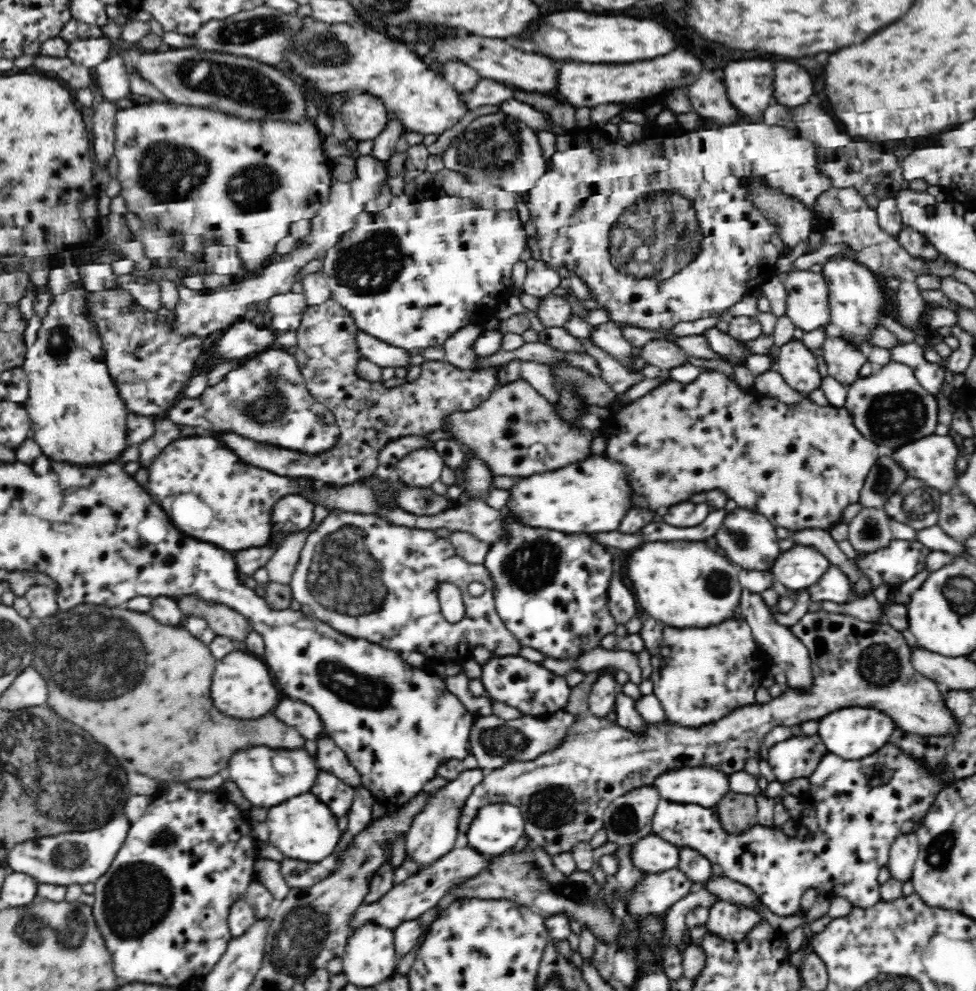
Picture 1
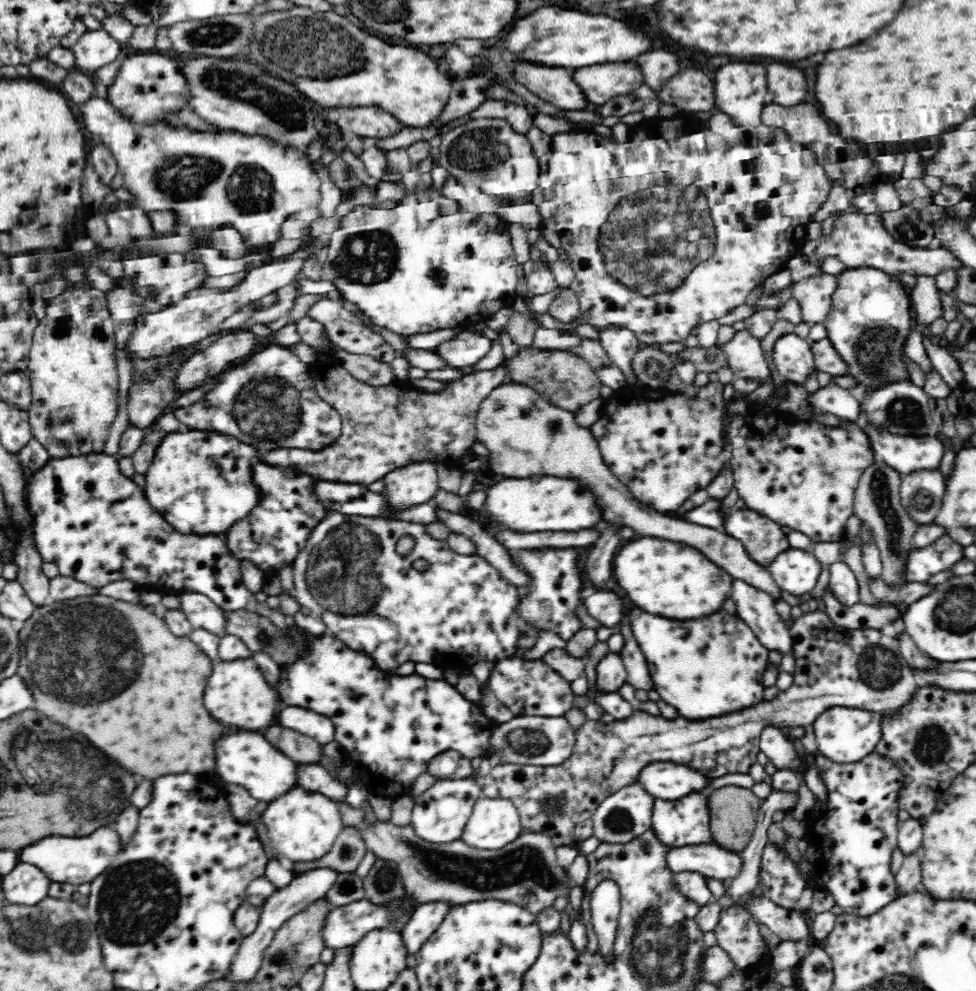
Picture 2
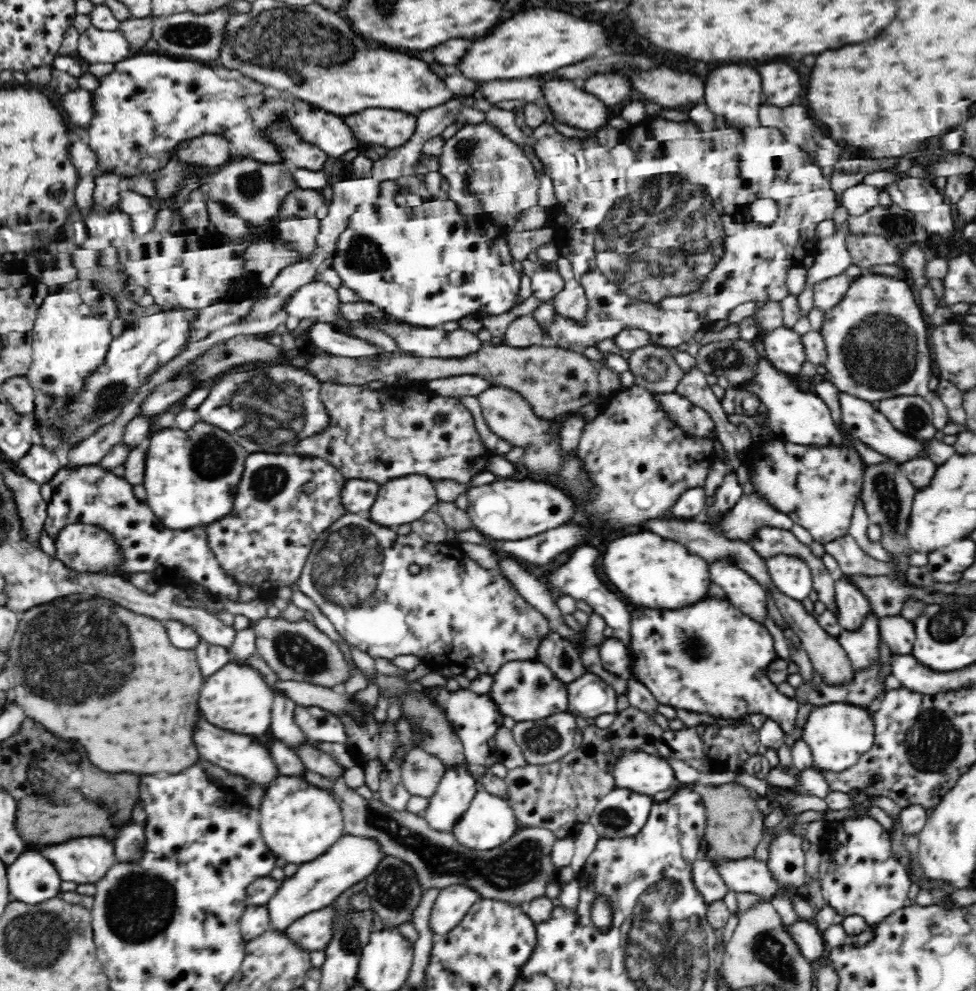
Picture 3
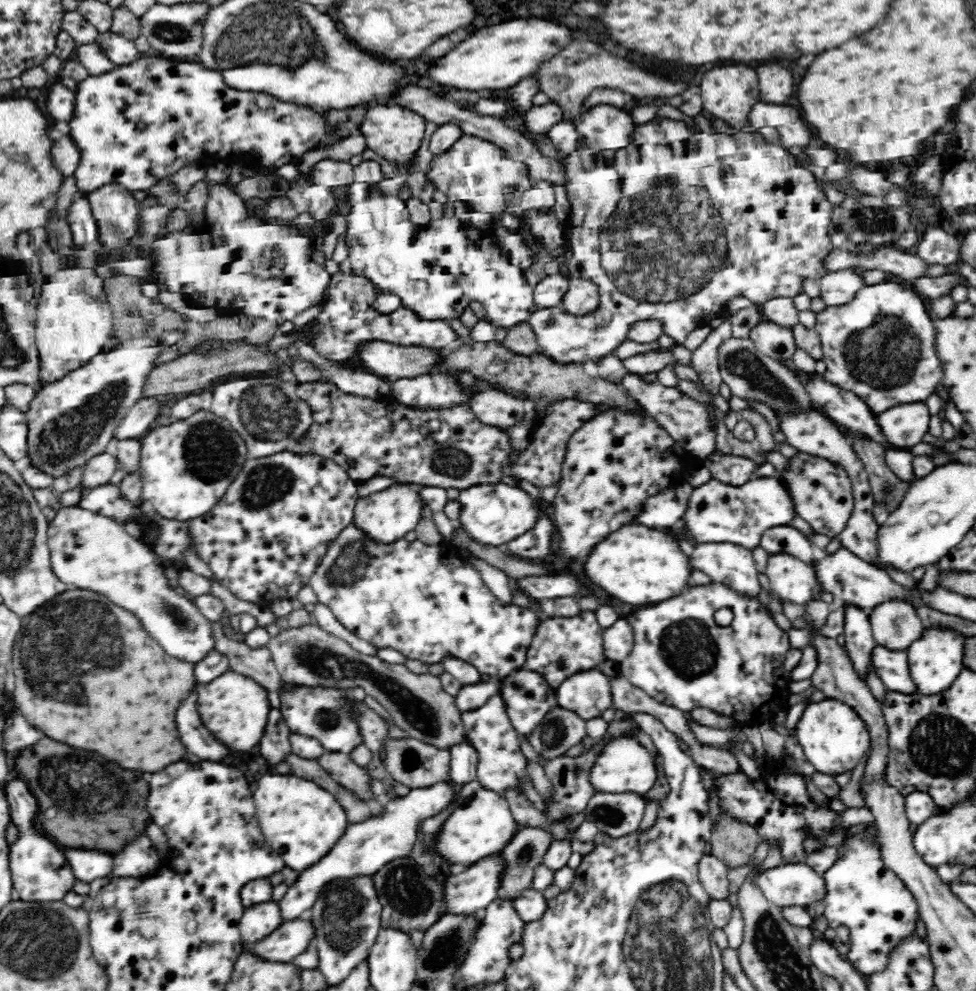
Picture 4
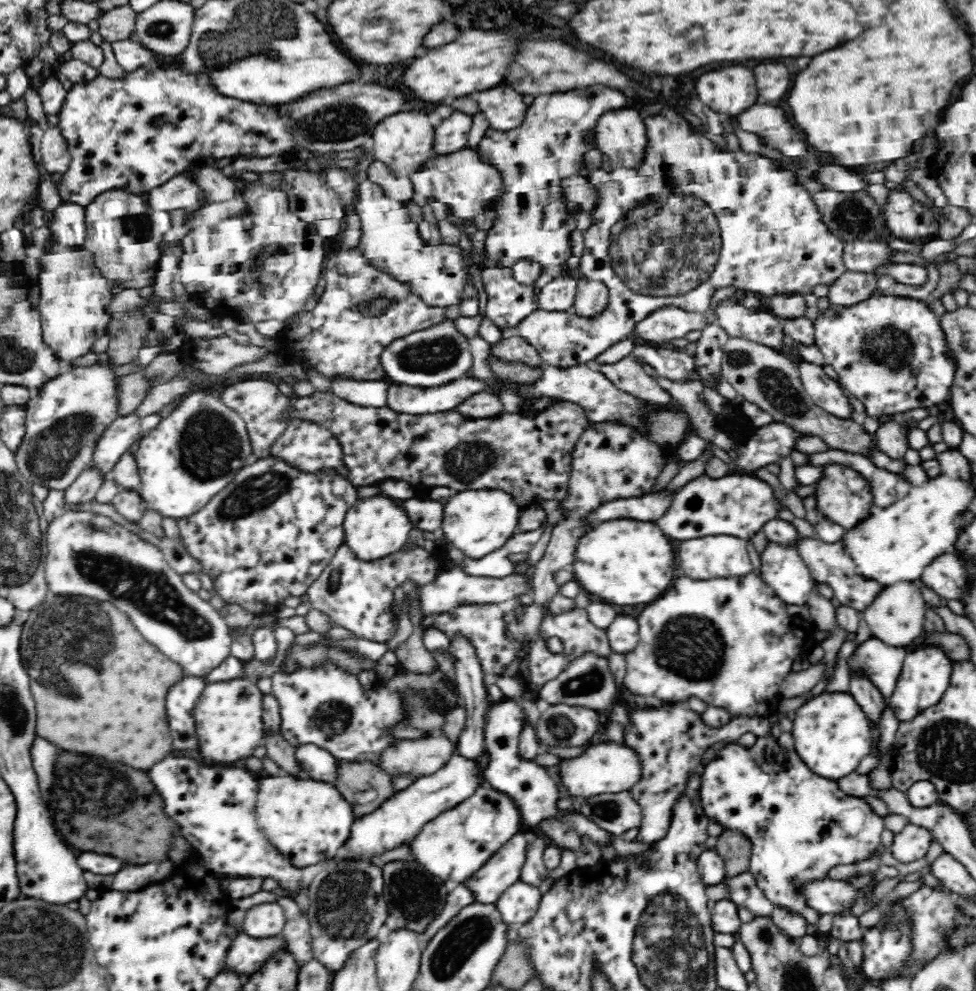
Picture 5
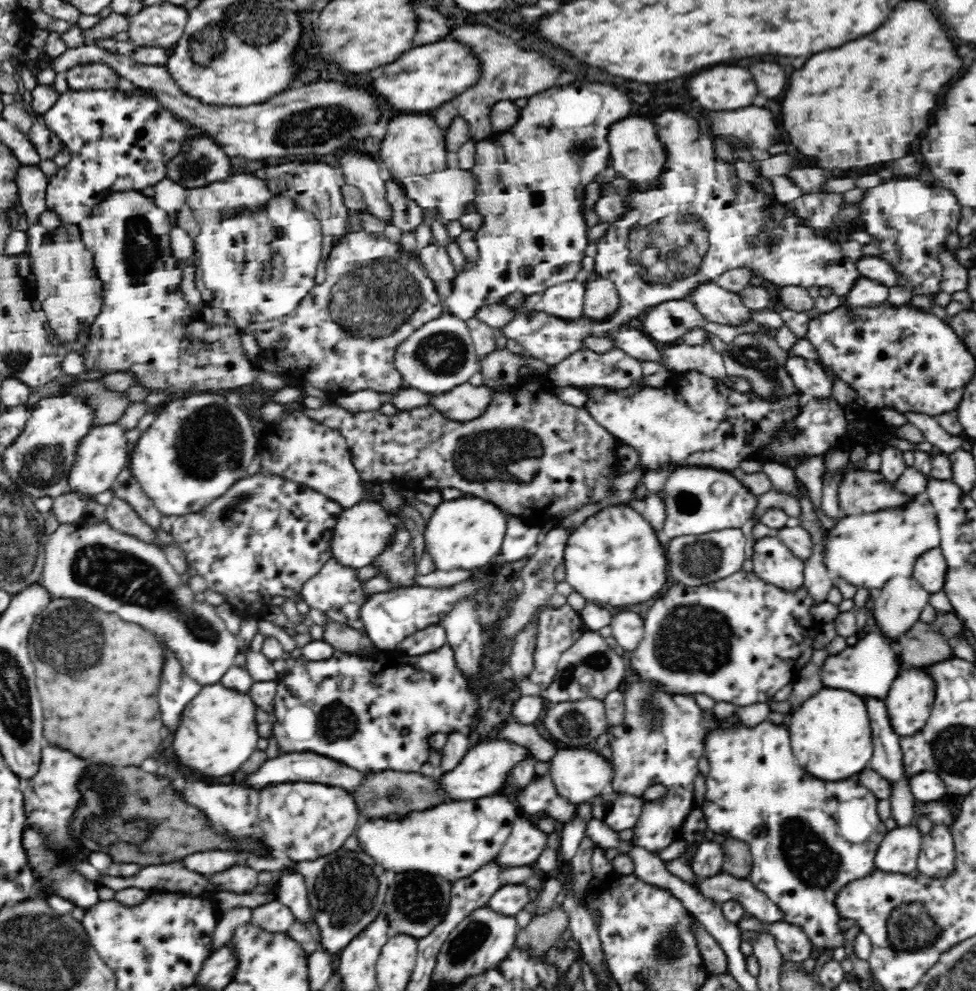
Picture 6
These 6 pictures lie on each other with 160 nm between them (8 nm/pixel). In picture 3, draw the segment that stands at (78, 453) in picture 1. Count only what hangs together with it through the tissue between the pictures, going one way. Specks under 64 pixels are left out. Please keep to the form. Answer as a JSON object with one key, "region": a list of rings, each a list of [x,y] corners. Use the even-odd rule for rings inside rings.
{"region":[[[80,278],[48,294],[38,307],[33,324],[33,358],[25,377],[34,391],[32,415],[36,426],[52,427],[52,433],[62,441],[62,448],[57,449],[62,457],[77,445],[68,441],[65,416],[73,398],[86,386],[86,380],[103,365],[113,339],[110,323],[116,317],[117,305],[113,295],[98,290],[92,281]]]}

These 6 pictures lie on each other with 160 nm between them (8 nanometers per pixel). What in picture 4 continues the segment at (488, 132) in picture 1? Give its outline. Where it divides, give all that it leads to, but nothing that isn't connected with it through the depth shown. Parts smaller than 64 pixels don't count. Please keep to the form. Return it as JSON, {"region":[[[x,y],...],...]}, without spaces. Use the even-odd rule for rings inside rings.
{"region":[[[463,134],[447,151],[433,155],[428,179],[451,201],[463,200],[476,212],[495,216],[507,212],[514,217],[529,210],[552,211],[554,190],[547,182],[530,178],[528,166],[509,157],[500,147],[472,135]]]}

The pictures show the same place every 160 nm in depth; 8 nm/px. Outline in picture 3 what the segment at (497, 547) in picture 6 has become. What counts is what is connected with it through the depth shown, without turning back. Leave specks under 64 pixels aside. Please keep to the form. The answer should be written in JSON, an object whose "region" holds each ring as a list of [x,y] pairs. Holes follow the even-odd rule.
{"region":[[[498,479],[495,481],[484,484],[482,486],[467,489],[469,496],[469,507],[467,510],[473,528],[480,531],[490,538],[497,541],[513,541],[522,540],[523,538],[530,538],[536,536],[541,532],[546,532],[552,528],[558,528],[562,524],[572,522],[572,518],[576,516],[576,499],[574,499],[566,490],[562,489],[556,484],[534,481],[532,479]]]}

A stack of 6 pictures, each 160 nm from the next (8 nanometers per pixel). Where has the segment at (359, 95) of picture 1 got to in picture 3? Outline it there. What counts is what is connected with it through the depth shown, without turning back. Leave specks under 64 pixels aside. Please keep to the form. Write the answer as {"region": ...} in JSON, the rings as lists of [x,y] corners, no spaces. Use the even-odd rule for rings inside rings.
{"region":[[[366,108],[366,110],[344,117],[343,120],[358,140],[364,144],[373,144],[381,151],[397,148],[409,142],[408,138],[414,135],[417,123],[417,118],[412,114],[408,116],[400,110],[386,108]]]}

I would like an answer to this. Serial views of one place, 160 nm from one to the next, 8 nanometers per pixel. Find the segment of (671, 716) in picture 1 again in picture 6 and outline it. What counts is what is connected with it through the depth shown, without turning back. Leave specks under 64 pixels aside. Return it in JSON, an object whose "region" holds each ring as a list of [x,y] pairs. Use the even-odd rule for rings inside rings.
{"region":[[[739,570],[728,578],[718,580],[717,582],[710,582],[710,584],[703,586],[688,587],[686,584],[678,583],[664,594],[664,598],[656,600],[648,608],[646,618],[644,618],[643,637],[639,643],[640,646],[634,652],[630,652],[630,666],[632,666],[632,670],[636,672],[640,680],[660,685],[670,694],[706,694],[716,702],[730,702],[736,707],[750,706],[758,703],[768,704],[778,690],[796,680],[801,668],[811,660],[812,654],[815,652],[813,641],[816,632],[812,628],[816,624],[810,618],[808,611],[811,606],[817,603],[810,597],[805,587],[802,590],[798,590],[798,592],[785,592],[778,586],[773,586],[773,584],[762,581],[754,571],[746,572]]]}

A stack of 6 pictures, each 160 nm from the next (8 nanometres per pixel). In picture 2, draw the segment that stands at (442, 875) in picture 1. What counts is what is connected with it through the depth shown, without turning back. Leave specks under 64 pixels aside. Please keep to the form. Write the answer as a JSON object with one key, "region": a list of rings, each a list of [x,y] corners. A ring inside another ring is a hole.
{"region":[[[409,894],[388,902],[388,904],[376,904],[364,898],[356,900],[344,906],[334,907],[327,916],[323,933],[326,946],[332,949],[345,949],[352,947],[364,934],[368,934],[370,930],[393,928],[393,924],[404,915],[410,916],[421,902],[414,900]]]}

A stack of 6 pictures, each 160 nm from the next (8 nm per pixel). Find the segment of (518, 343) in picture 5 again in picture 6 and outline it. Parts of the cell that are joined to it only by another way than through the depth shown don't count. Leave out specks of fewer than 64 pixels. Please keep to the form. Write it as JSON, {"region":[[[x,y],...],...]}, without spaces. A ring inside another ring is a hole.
{"region":[[[506,347],[497,348],[481,360],[481,373],[488,387],[513,387],[519,384],[518,372],[522,367],[540,374],[542,378],[550,370],[549,364],[530,356],[525,349],[520,353],[513,353]]]}

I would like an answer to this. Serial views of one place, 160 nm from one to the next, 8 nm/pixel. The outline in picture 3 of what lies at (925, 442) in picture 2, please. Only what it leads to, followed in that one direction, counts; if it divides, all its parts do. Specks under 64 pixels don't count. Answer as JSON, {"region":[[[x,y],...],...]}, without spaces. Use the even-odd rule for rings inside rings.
{"region":[[[840,393],[840,406],[843,412],[843,424],[849,427],[851,434],[855,434],[864,444],[876,449],[880,455],[886,457],[886,462],[896,463],[902,466],[906,461],[916,457],[928,457],[927,447],[920,440],[916,440],[899,430],[870,403],[851,394]]]}

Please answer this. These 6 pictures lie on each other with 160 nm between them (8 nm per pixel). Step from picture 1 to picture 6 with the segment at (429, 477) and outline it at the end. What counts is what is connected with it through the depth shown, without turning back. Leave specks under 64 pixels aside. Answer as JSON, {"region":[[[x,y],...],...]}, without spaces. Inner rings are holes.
{"region":[[[362,501],[339,514],[331,538],[331,554],[344,566],[364,568],[372,564],[374,559],[393,543],[398,532],[399,526],[396,521],[392,521],[392,514],[386,507],[384,508],[380,502]]]}

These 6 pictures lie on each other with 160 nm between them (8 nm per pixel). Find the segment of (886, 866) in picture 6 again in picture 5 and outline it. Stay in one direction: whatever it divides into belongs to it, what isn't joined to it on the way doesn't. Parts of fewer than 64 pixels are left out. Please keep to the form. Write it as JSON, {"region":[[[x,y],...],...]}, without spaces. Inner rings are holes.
{"region":[[[909,823],[901,832],[895,834],[894,842],[889,850],[898,862],[908,864],[908,862],[924,858],[934,841],[937,841],[937,838],[933,837],[930,829]]]}

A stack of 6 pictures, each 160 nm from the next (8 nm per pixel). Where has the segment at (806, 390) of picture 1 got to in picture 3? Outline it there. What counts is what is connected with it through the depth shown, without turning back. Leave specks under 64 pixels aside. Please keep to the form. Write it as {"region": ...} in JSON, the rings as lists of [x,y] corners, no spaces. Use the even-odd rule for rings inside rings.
{"region":[[[782,325],[764,336],[763,350],[774,368],[794,380],[802,378],[801,370],[807,361],[801,336]]]}

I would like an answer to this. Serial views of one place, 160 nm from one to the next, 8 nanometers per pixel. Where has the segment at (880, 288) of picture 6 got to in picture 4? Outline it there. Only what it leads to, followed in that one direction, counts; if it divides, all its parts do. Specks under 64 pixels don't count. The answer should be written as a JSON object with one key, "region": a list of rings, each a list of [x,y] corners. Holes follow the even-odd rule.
{"region":[[[842,269],[836,272],[826,273],[818,279],[820,296],[826,307],[837,307],[848,304],[854,294],[864,286],[862,277],[856,274],[854,269]]]}

